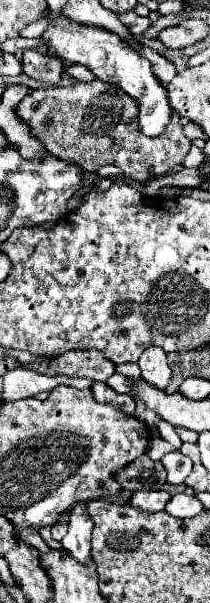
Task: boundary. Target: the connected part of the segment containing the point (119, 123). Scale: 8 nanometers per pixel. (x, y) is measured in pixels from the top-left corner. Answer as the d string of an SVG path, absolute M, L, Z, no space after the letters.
M100 79L90 83L78 81L70 87L36 89L18 105L18 115L32 127L54 157L76 163L86 171L116 165L130 179L146 181L180 165L192 141L184 135L176 111L172 111L172 123L168 123L164 135L156 139L140 135L140 131L136 131L136 111L140 111L140 103L124 95L116 83L100 83Z

